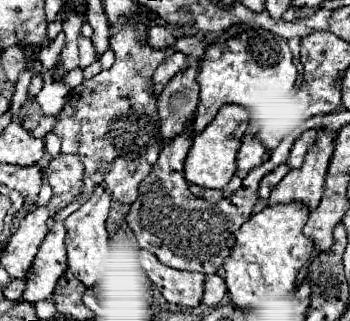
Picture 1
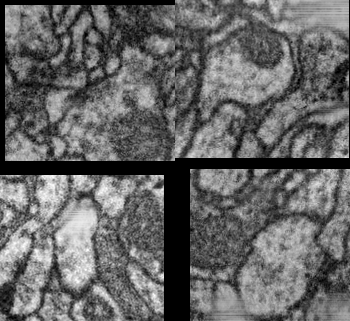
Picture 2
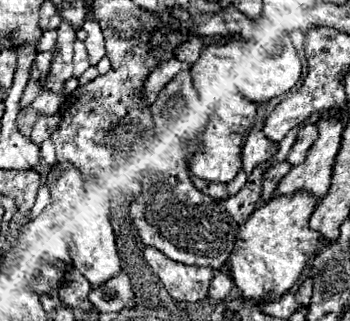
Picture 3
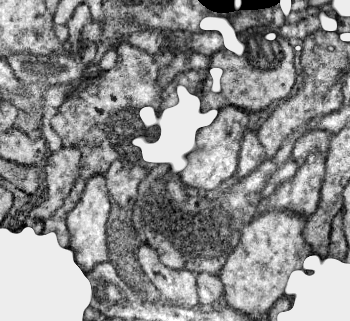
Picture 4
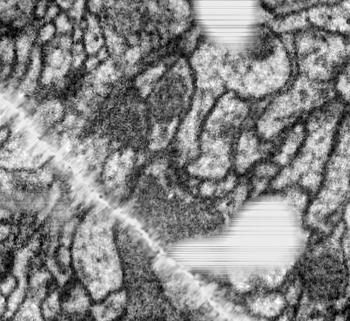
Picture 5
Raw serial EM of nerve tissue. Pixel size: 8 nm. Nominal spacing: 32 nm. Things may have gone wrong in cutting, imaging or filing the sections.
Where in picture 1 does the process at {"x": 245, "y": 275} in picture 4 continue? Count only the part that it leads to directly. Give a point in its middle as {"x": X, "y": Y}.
{"x": 264, "y": 267}

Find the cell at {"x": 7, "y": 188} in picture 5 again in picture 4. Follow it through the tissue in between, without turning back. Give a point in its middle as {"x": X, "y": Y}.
{"x": 25, "y": 178}

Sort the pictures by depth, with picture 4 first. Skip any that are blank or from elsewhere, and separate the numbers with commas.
4, 2, 1, 3, 5

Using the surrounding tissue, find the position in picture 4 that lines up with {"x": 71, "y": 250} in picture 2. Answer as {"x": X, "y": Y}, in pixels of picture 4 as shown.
{"x": 82, "y": 236}

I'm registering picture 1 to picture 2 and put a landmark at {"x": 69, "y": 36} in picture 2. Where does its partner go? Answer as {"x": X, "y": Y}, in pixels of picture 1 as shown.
{"x": 64, "y": 31}

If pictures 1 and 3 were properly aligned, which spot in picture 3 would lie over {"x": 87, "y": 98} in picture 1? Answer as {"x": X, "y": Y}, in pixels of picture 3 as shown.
{"x": 83, "y": 103}

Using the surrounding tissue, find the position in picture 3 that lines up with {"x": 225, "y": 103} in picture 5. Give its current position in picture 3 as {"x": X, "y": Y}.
{"x": 232, "y": 102}

